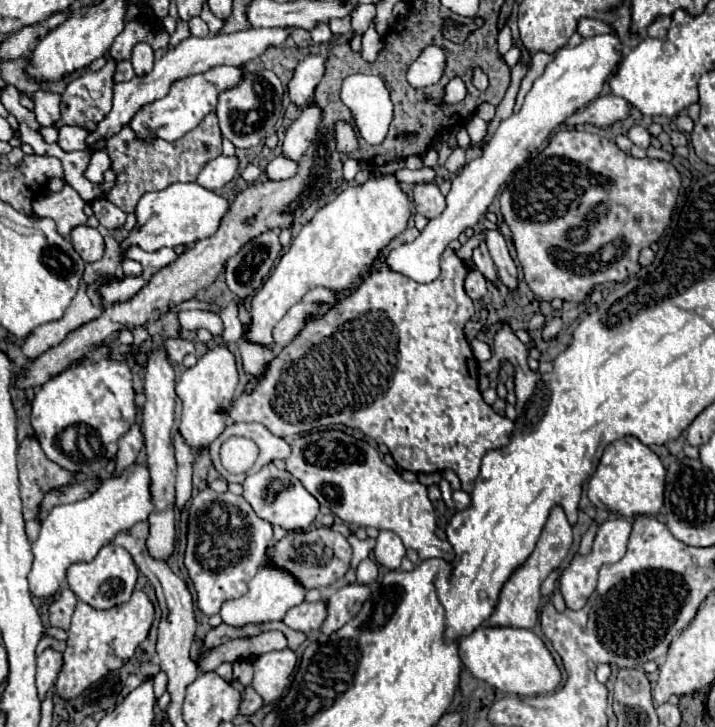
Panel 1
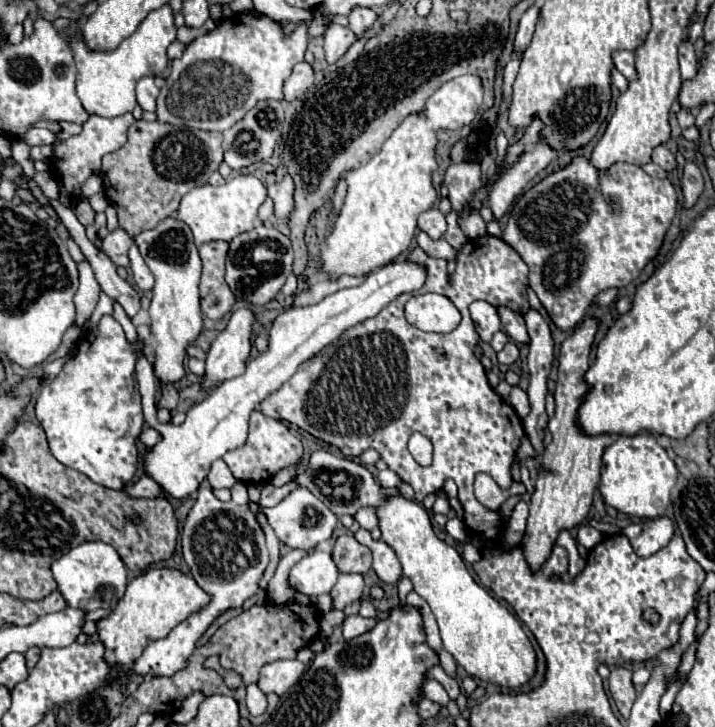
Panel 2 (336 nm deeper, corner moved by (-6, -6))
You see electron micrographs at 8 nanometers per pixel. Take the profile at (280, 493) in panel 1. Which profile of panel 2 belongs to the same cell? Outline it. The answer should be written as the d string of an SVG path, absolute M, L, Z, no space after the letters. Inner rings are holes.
M297 488L293 490L289 496L285 496L277 506L273 508L263 508L263 506L257 506L255 502L249 502L249 509L252 512L261 512L265 514L269 526L273 528L275 536L291 546L291 548L303 548L303 550L309 550L313 546L317 546L319 542L323 540L329 540L331 534L333 534L333 528L337 524L337 516L321 502L317 500L307 488Z

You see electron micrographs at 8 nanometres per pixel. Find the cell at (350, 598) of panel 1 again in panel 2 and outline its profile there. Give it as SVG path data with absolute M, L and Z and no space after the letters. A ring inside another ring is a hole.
M347 616L343 622L343 636L345 640L351 640L355 636L361 636L363 632L371 630L375 626L375 618L361 618L357 616Z

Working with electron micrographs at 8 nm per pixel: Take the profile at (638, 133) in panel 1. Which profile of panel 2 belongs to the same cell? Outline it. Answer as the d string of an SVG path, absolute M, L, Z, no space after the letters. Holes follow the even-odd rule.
M661 144L661 146L657 146L655 150L653 150L653 154L651 154L651 160L655 162L655 164L659 164L663 170L673 170L675 168L675 156L667 150L667 146L665 144Z

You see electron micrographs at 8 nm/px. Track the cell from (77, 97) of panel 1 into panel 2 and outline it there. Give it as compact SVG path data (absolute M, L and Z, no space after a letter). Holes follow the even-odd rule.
M121 114L117 118L103 118L103 116L89 116L89 120L83 124L81 134L71 136L69 140L61 142L59 146L55 146L55 156L53 156L53 168L57 174L58 188L61 190L59 200L63 204L69 204L71 200L75 200L79 196L79 186L93 174L97 174L101 170L101 158L107 152L113 152L117 148L121 148L127 140L127 128L135 122L133 114Z

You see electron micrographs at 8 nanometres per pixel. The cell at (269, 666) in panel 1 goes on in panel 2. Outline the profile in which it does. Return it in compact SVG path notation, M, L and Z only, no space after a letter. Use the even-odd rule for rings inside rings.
M277 660L261 668L261 676L257 684L265 694L275 692L281 696L297 684L303 670L305 664L301 664L299 660Z

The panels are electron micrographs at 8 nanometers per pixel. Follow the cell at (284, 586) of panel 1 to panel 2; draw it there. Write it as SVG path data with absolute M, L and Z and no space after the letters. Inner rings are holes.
M315 550L289 570L289 586L295 588L295 592L317 598L335 586L337 576L339 570L331 558L331 552Z

